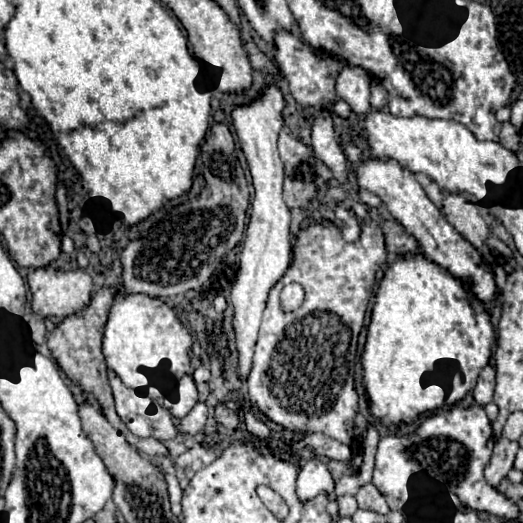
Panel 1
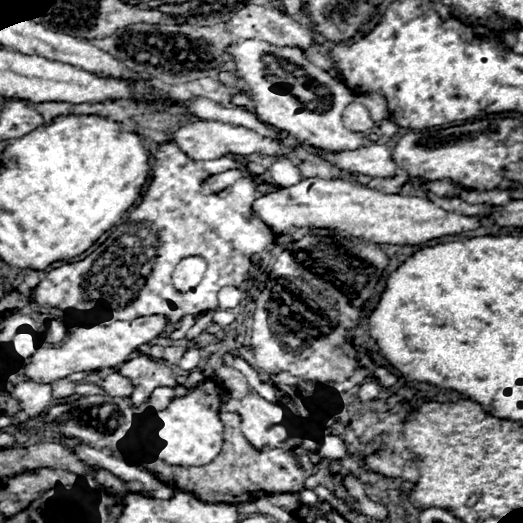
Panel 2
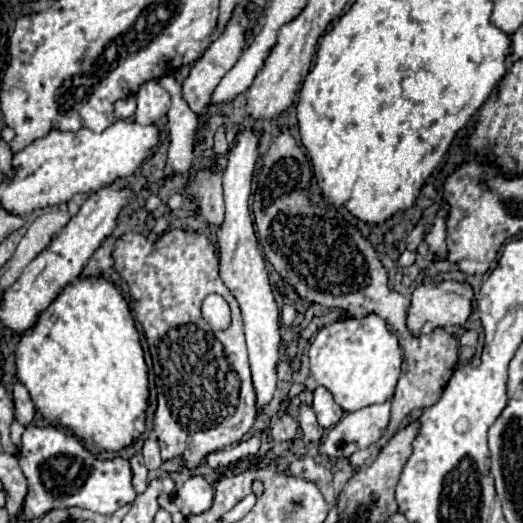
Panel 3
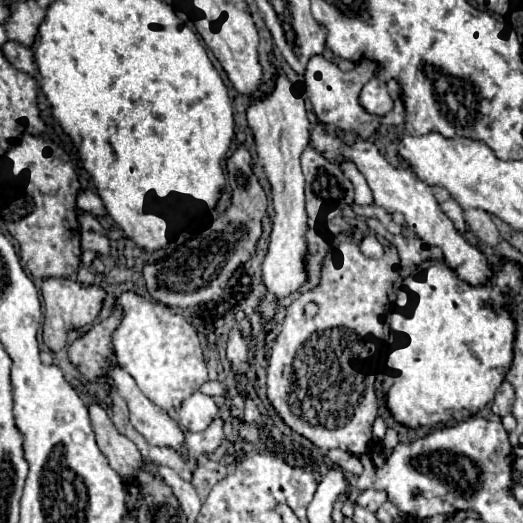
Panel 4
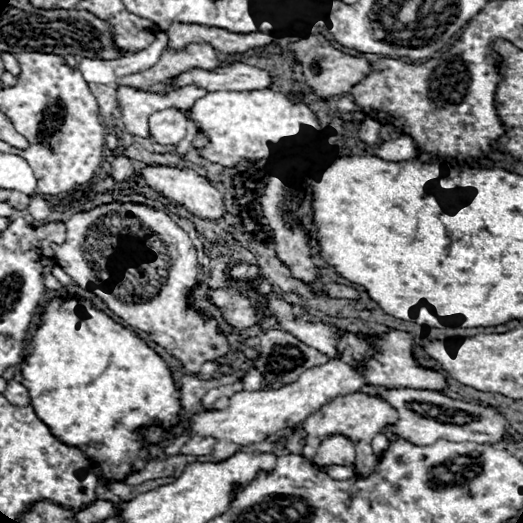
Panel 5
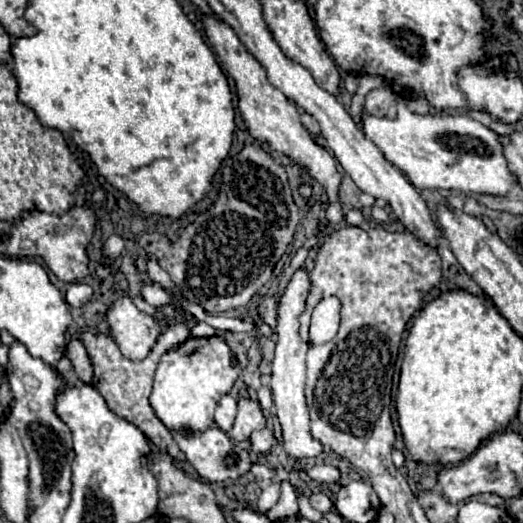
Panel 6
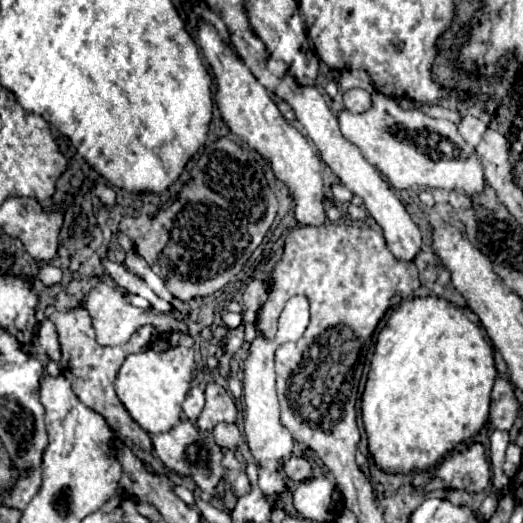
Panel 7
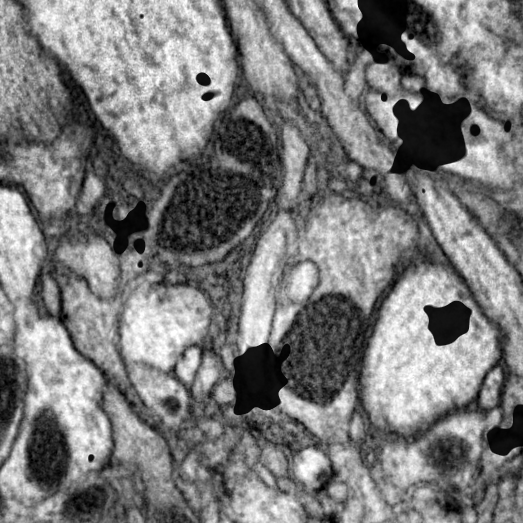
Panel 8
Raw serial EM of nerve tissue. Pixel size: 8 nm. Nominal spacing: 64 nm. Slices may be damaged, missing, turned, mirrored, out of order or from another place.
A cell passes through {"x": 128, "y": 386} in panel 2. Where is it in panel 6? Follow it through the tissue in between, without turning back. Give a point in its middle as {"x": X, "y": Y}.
{"x": 261, "y": 441}

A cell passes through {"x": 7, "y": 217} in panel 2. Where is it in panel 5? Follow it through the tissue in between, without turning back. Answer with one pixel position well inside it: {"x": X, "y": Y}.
{"x": 92, "y": 381}

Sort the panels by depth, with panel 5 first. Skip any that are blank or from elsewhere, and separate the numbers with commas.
5, 4, 1, 3, 8, 6, 7, 2

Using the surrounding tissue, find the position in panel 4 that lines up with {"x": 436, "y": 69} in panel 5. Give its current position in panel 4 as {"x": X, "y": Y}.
{"x": 5, "y": 219}

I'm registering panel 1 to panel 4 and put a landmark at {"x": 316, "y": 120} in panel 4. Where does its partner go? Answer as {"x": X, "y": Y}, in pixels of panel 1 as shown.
{"x": 296, "y": 106}

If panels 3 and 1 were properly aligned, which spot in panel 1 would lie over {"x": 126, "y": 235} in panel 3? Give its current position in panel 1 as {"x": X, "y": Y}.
{"x": 378, "y": 220}

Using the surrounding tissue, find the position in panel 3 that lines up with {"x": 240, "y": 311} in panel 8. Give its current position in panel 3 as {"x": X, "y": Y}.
{"x": 279, "y": 347}

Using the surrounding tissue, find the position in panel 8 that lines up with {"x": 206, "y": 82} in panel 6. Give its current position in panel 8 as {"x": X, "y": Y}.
{"x": 208, "y": 33}

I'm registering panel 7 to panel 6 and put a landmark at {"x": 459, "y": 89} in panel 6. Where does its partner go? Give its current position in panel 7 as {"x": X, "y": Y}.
{"x": 443, "y": 91}

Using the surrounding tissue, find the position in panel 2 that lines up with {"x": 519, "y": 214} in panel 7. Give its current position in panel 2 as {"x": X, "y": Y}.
{"x": 178, "y": 22}

